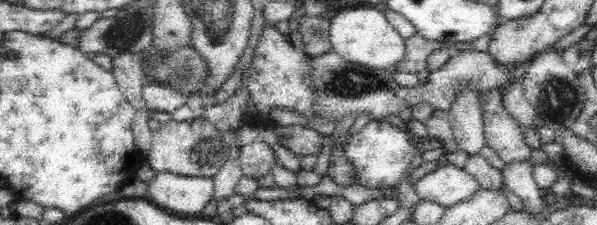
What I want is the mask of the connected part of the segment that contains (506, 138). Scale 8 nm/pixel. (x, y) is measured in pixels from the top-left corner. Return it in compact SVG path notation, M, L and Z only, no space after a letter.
M498 87L486 90L484 93L482 118L483 123L485 123L486 145L497 152L497 155L504 161L504 164L523 164L526 161L530 161L533 149L527 145L523 138L522 126L501 105L501 89L502 87Z

